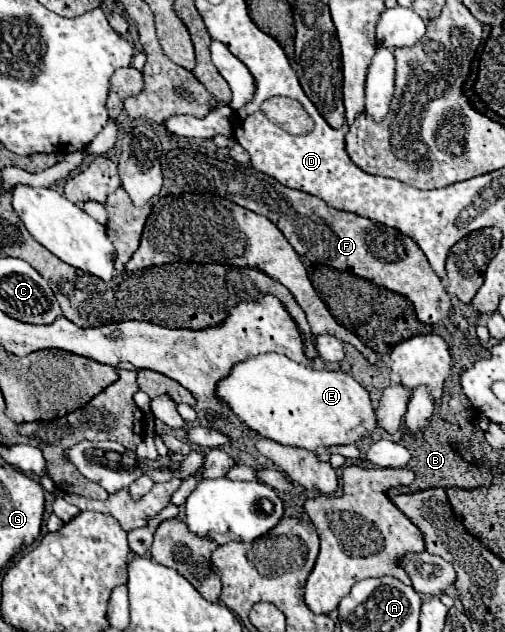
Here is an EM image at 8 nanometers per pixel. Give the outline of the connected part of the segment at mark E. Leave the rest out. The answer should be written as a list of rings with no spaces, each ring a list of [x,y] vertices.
[[[262,354],[236,364],[228,378],[220,380],[216,396],[260,436],[306,450],[354,444],[376,428],[372,398],[350,374],[314,370],[282,354]]]

